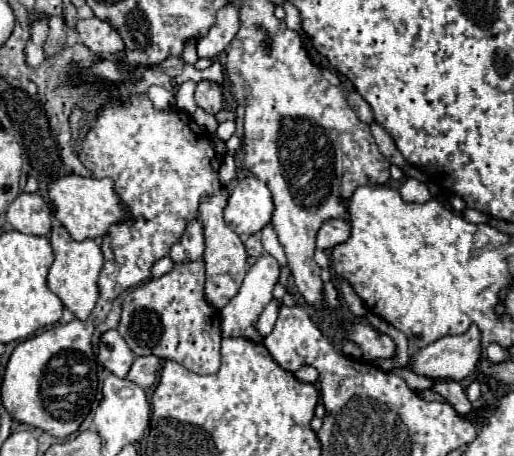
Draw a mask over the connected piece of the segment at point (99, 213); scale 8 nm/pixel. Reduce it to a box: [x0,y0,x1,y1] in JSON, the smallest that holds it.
[48,176,128,240]

